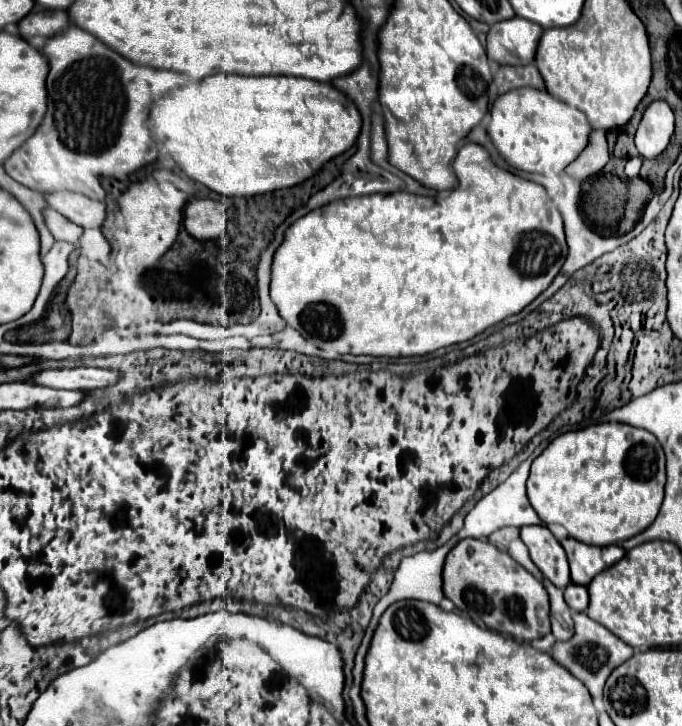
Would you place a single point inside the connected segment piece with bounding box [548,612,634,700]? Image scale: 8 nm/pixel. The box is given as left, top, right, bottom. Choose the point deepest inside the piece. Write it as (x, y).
(593, 652)

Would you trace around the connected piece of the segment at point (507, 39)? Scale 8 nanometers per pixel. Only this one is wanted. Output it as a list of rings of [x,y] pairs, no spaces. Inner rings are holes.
[[[510,18],[492,24],[486,38],[486,56],[498,64],[528,64],[540,40],[542,28],[524,18]]]

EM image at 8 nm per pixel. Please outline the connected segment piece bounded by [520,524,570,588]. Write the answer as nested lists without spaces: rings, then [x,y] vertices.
[[[524,526],[520,528],[520,538],[528,546],[532,562],[554,586],[564,588],[570,584],[566,552],[546,526]]]

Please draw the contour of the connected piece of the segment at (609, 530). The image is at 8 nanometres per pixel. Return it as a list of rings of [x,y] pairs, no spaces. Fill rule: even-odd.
[[[604,422],[554,438],[532,462],[528,498],[544,524],[562,524],[584,544],[620,544],[646,530],[664,498],[664,452],[654,434]]]

